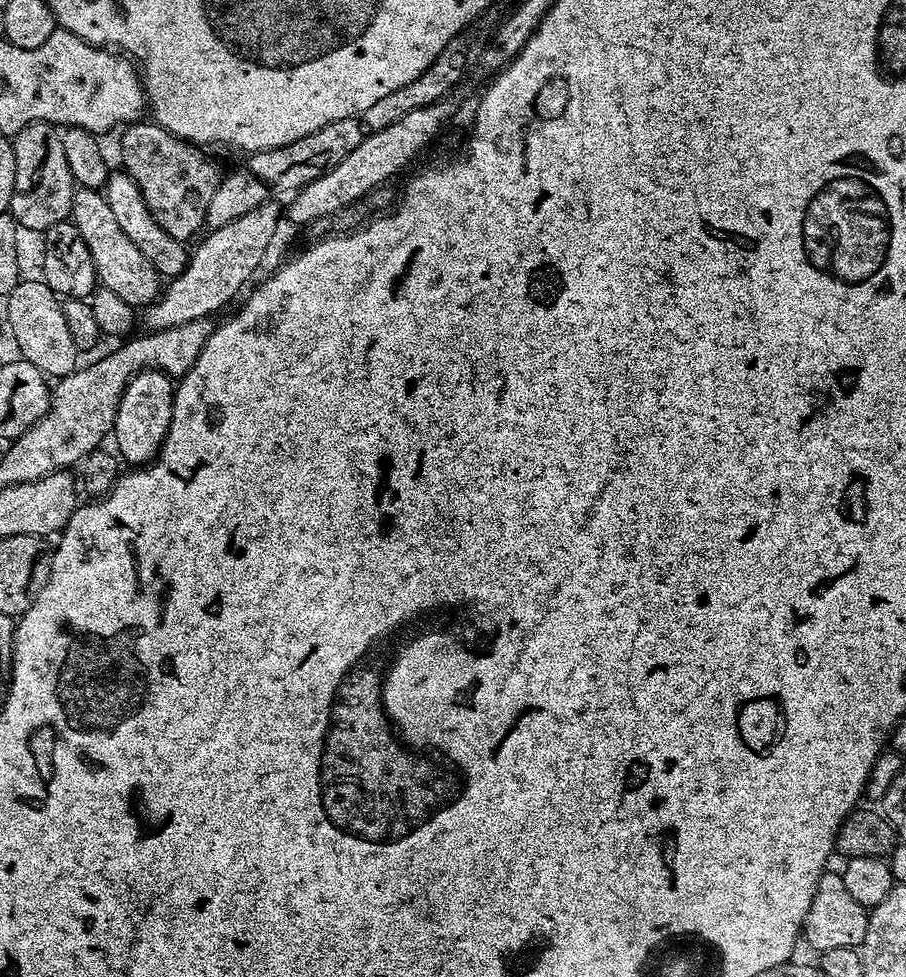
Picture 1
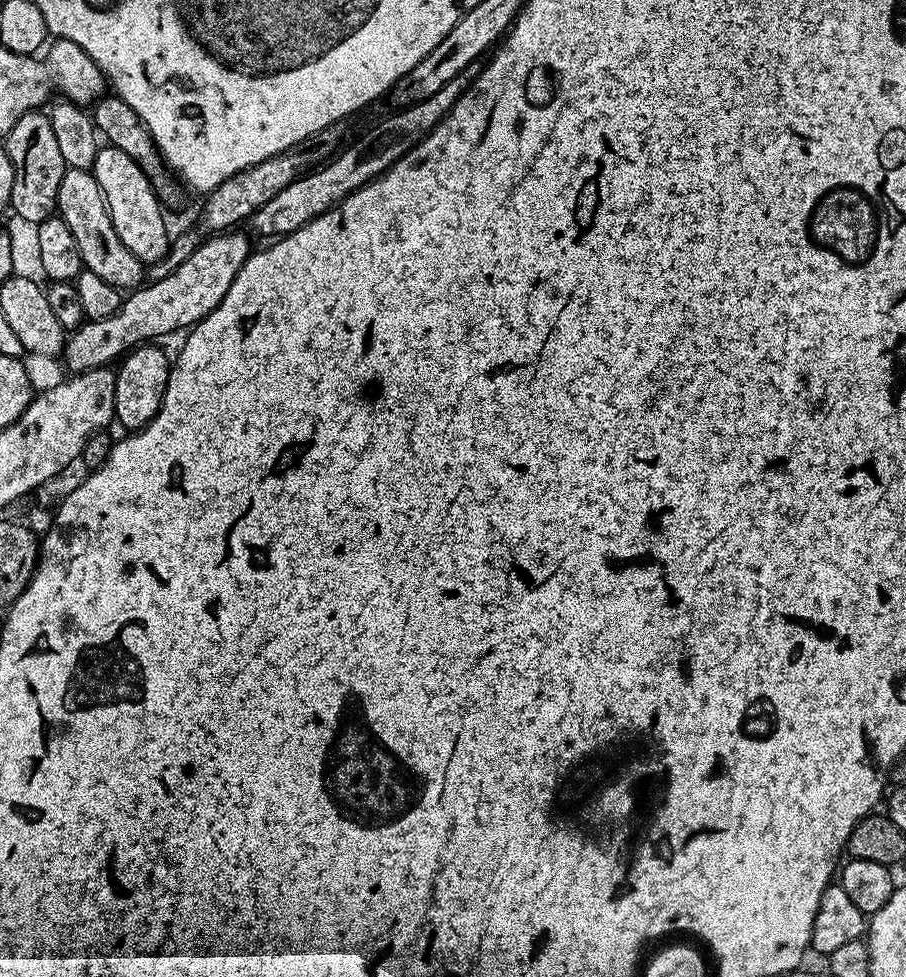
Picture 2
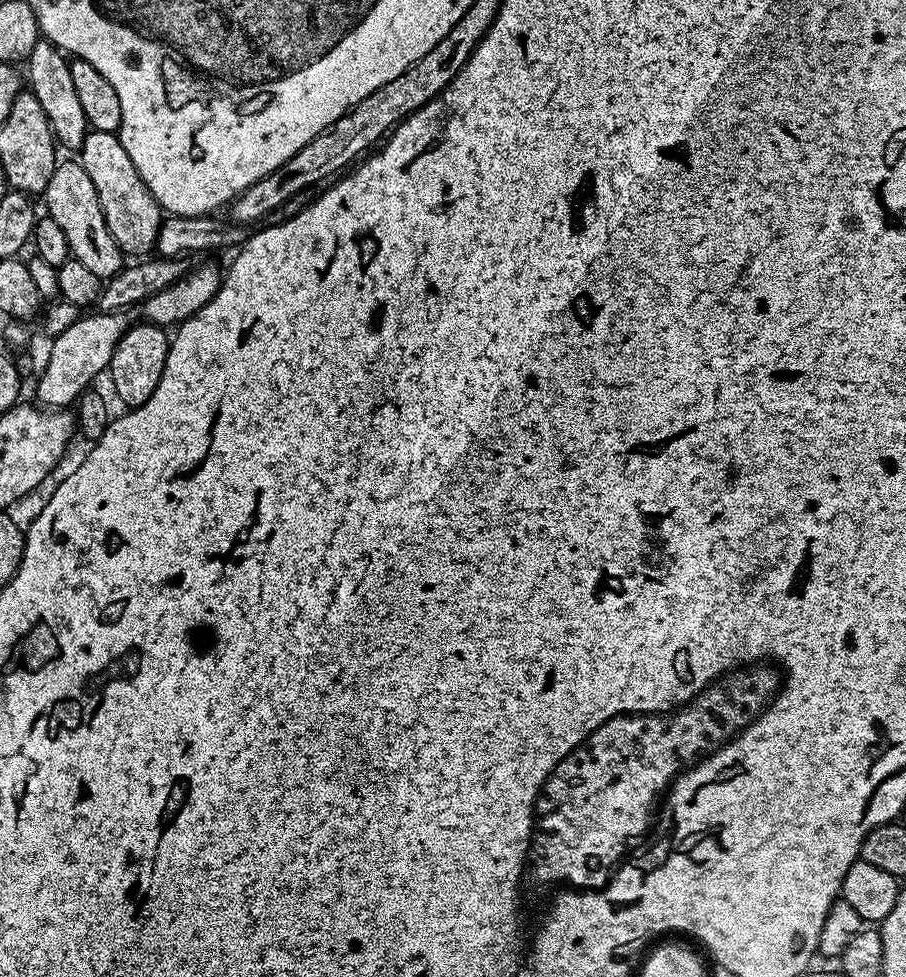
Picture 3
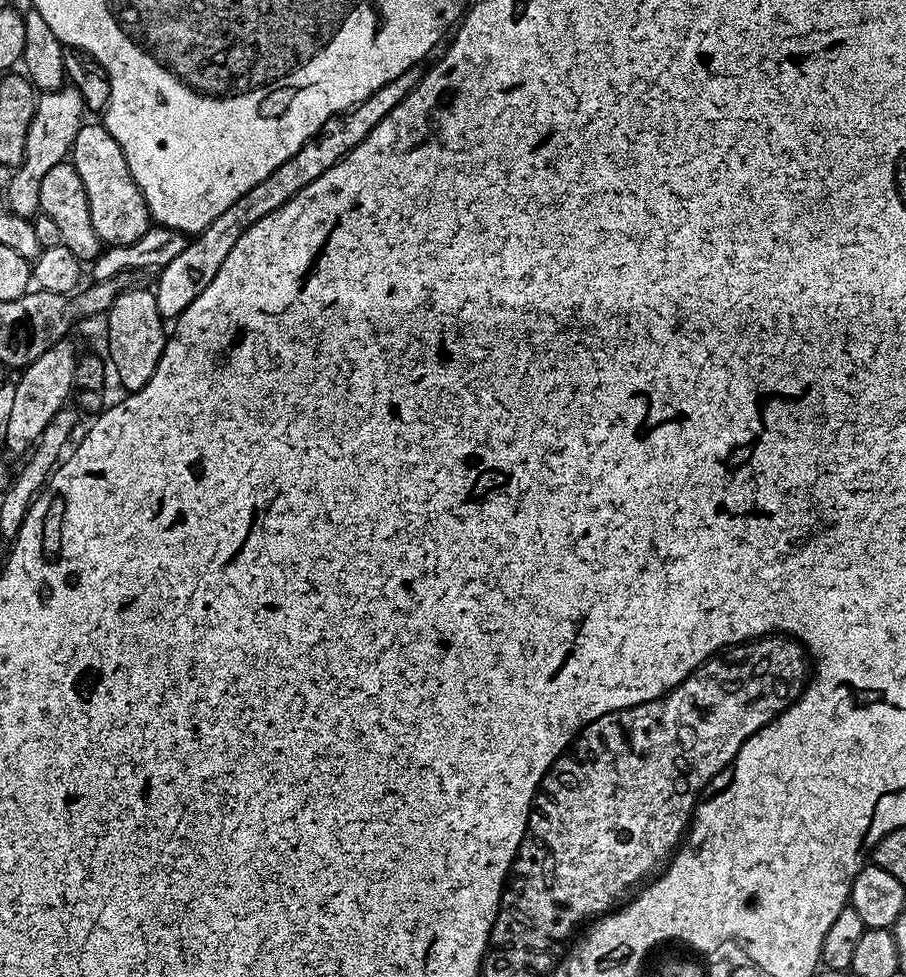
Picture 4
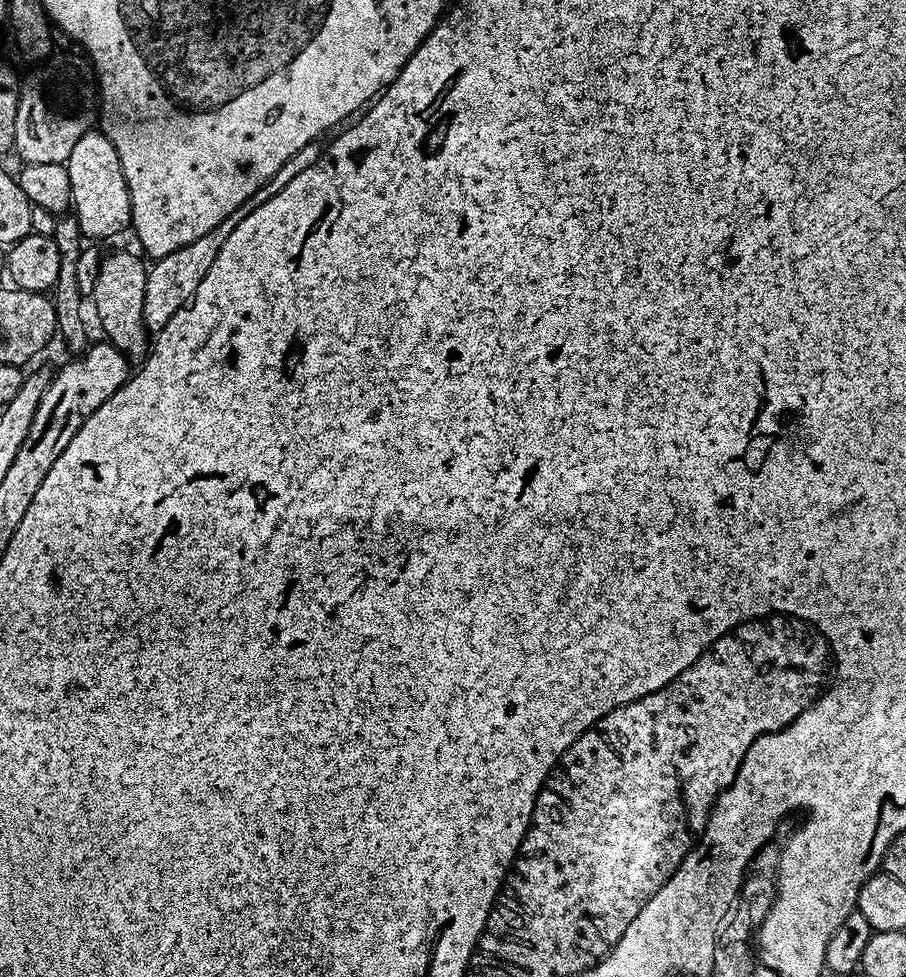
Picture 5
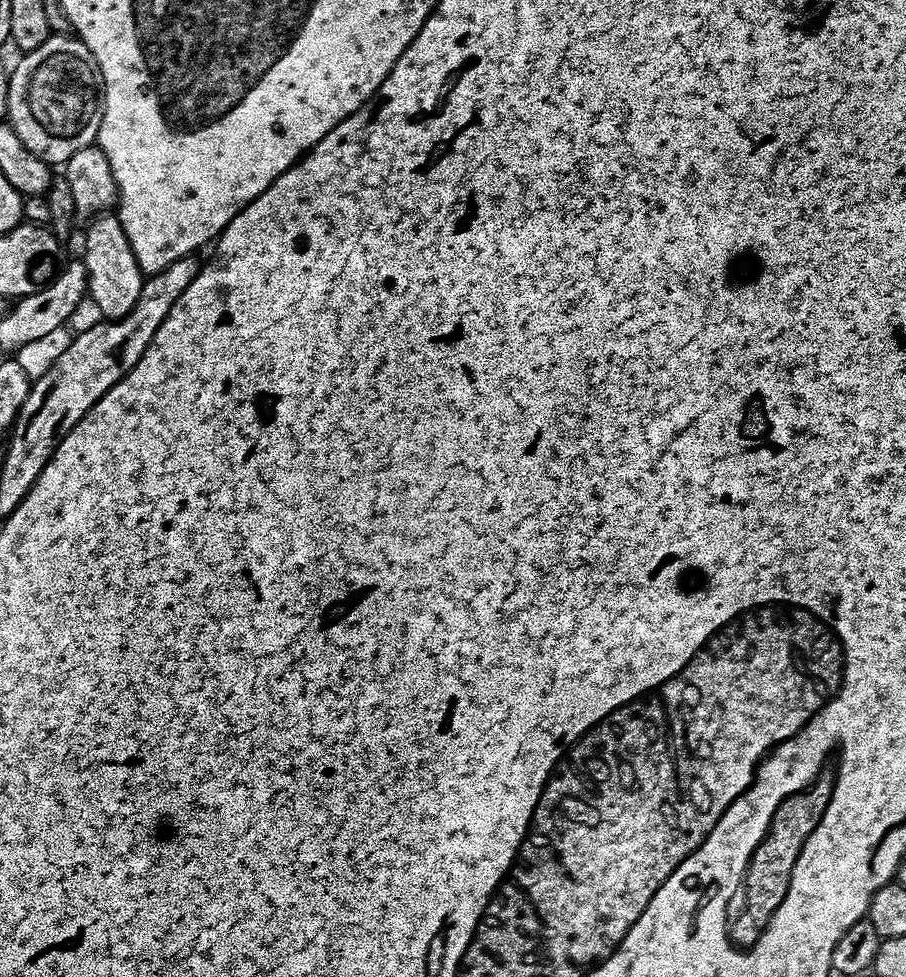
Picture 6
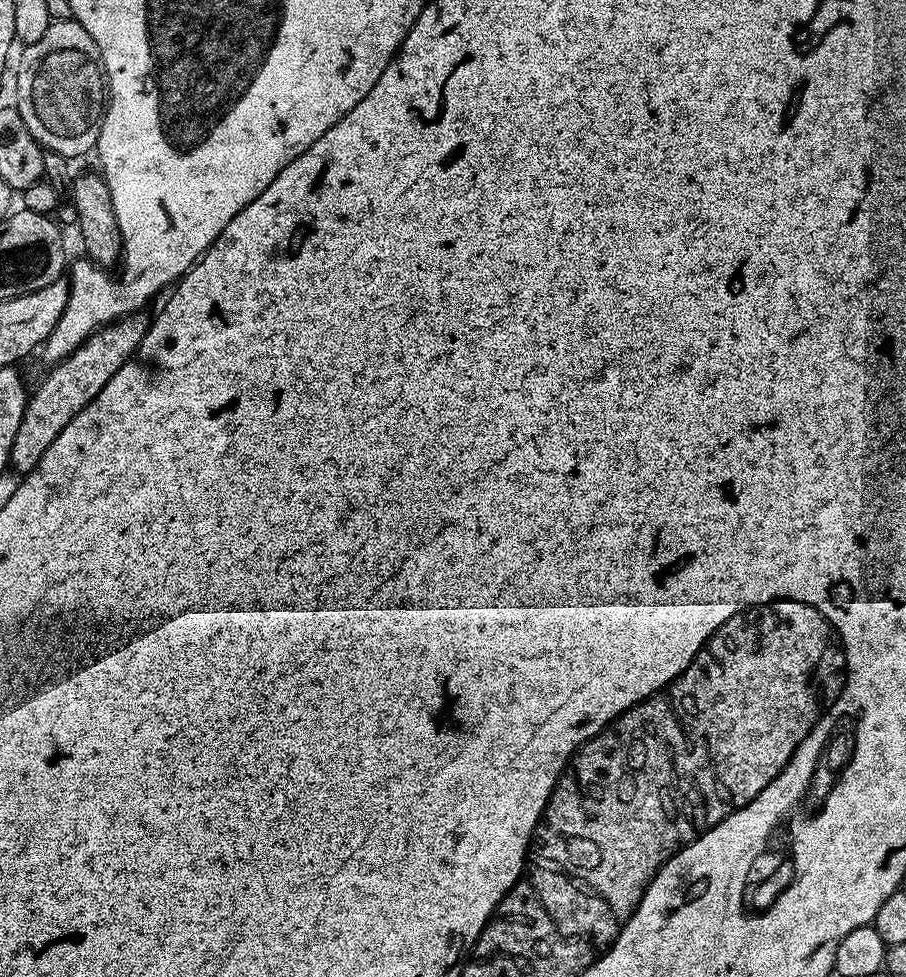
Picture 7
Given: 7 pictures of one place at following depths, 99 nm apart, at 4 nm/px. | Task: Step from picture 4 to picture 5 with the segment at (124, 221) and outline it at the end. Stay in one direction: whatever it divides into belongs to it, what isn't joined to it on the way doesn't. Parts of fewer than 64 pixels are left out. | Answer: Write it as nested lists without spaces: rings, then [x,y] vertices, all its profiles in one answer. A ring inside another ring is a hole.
[[[89,130],[78,138],[74,150],[70,150],[66,167],[72,191],[70,208],[80,227],[81,237],[88,239],[89,236],[92,239],[89,241],[100,242],[96,240],[116,236],[119,232],[127,233],[132,223],[132,199],[114,142],[110,142],[103,131]]]

